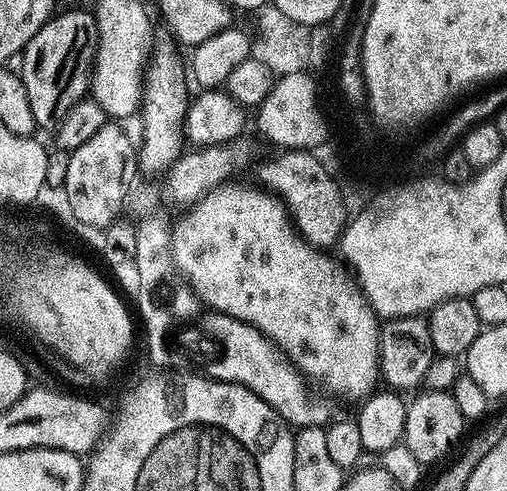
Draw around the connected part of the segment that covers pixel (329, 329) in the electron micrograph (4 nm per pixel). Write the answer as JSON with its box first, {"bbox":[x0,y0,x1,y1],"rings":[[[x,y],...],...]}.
{"bbox":[171,181,381,401],"rings":[[[228,181],[217,189],[213,189],[196,203],[190,204],[184,210],[187,212],[179,220],[174,220],[171,229],[171,248],[173,249],[173,261],[177,265],[177,269],[183,274],[187,284],[195,290],[195,295],[199,298],[200,304],[207,306],[208,303],[208,308],[211,311],[220,311],[229,317],[240,319],[249,325],[253,325],[266,339],[272,339],[283,350],[283,354],[294,363],[295,368],[312,384],[320,383],[321,386],[328,387],[328,389],[323,388],[328,392],[336,391],[337,394],[344,395],[347,399],[355,399],[354,401],[366,399],[368,395],[376,390],[377,384],[381,379],[379,373],[379,329],[381,323],[374,309],[367,304],[367,298],[359,290],[359,284],[355,282],[350,270],[338,258],[335,258],[336,260],[330,259],[327,256],[330,254],[326,250],[311,246],[295,230],[291,216],[287,214],[287,204],[258,185],[242,187],[241,184],[235,182]]]}

